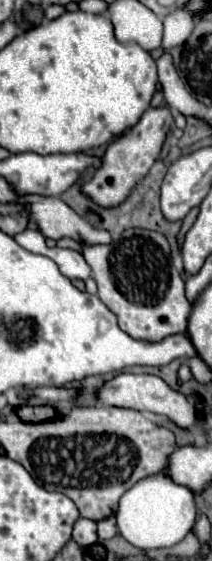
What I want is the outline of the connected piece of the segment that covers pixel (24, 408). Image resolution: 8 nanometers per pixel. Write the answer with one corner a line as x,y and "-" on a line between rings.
21,405
17,409
17,415
23,419
23,421
29,421
29,423
39,423
39,421
47,421
47,419
55,419
55,409
53,407
31,407
31,405

